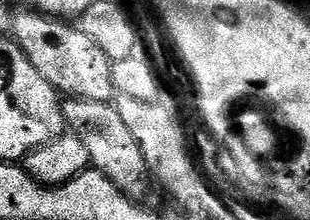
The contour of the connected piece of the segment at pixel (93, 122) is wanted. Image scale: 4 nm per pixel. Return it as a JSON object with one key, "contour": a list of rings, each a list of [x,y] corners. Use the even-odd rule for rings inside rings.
{"contour":[[[67,97],[62,102],[62,110],[66,130],[87,146],[91,167],[99,170],[108,180],[112,180],[128,197],[135,200],[141,199],[143,197],[141,194],[146,190],[146,181],[151,181],[152,173],[146,166],[140,144],[124,124],[115,103]]]}

